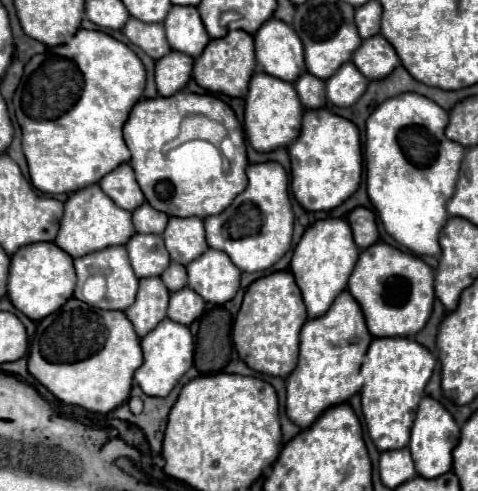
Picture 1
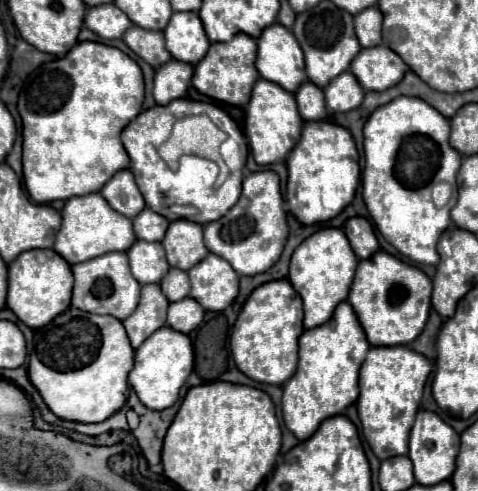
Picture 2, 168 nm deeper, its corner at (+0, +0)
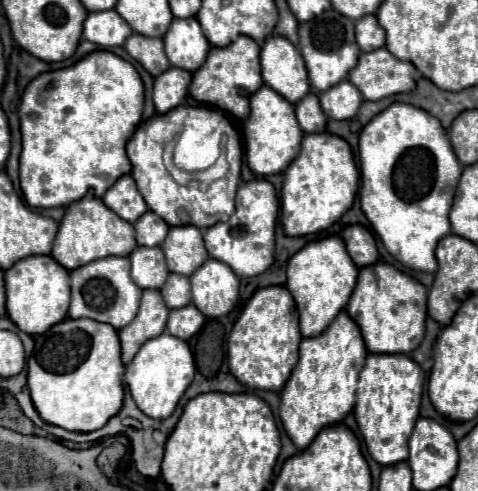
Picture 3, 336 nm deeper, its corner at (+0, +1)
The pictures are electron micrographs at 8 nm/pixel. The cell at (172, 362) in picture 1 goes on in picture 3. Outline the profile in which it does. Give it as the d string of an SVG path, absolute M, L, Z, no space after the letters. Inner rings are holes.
M164 331L162 335L146 341L132 359L132 363L126 365L124 383L128 385L132 399L142 413L152 419L166 419L176 409L180 397L192 383L196 372L194 355L188 343L182 339L174 339L174 335L168 335L168 331Z

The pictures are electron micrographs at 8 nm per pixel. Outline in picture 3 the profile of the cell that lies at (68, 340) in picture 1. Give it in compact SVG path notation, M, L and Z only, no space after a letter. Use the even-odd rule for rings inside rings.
M64 319L62 323L50 327L44 335L38 337L32 355L36 357L38 365L28 365L28 389L38 415L46 423L62 427L66 431L90 433L104 427L108 419L120 411L124 399L122 387L124 365L120 361L120 343L114 327L106 323L94 323L92 319Z

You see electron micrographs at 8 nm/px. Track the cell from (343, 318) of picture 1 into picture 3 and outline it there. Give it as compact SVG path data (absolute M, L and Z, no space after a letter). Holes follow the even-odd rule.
M340 311L340 315L330 323L330 327L318 335L318 337L308 337L302 339L299 346L299 359L296 367L292 369L292 375L288 379L288 385L284 391L280 392L279 415L288 437L292 443L300 449L308 447L312 439L318 435L320 429L338 425L344 421L348 414L354 414L356 407L356 391L358 391L358 379L360 371L366 365L366 355L404 355L404 354L373 354L366 351L366 345L362 343L362 335L358 331L358 325L346 315L346 311Z

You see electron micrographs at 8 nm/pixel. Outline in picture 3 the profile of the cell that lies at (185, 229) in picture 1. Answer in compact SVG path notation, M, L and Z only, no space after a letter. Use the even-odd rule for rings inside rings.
M192 225L170 227L169 230L166 241L162 243L168 269L172 273L180 273L188 277L208 259L202 233L198 227Z

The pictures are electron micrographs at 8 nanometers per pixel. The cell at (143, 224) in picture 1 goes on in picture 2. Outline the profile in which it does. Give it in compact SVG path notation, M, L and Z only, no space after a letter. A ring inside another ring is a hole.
M144 208L134 218L134 232L136 232L136 238L140 240L160 242L166 234L166 228L168 228L168 220L150 208Z

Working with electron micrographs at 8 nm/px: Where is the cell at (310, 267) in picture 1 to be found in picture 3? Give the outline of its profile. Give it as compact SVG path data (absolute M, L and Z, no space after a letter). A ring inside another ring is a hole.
M324 237L318 241L310 241L304 249L292 255L286 264L286 275L287 281L284 285L268 287L288 287L300 313L302 337L316 337L332 323L334 315L346 309L346 303L356 285L358 267L350 263L350 255L346 255L342 239Z

